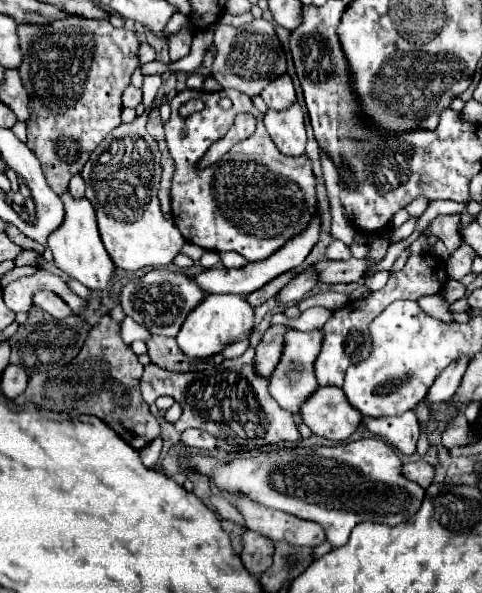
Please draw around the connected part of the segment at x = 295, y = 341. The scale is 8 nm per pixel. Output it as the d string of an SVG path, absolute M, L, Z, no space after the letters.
M322 327L312 329L312 331L294 331L288 329L284 333L284 347L282 347L282 357L274 369L274 373L268 379L268 391L270 395L278 401L278 405L290 413L300 413L302 401L318 389L318 381L314 377L314 357L318 357L318 349L322 347Z

